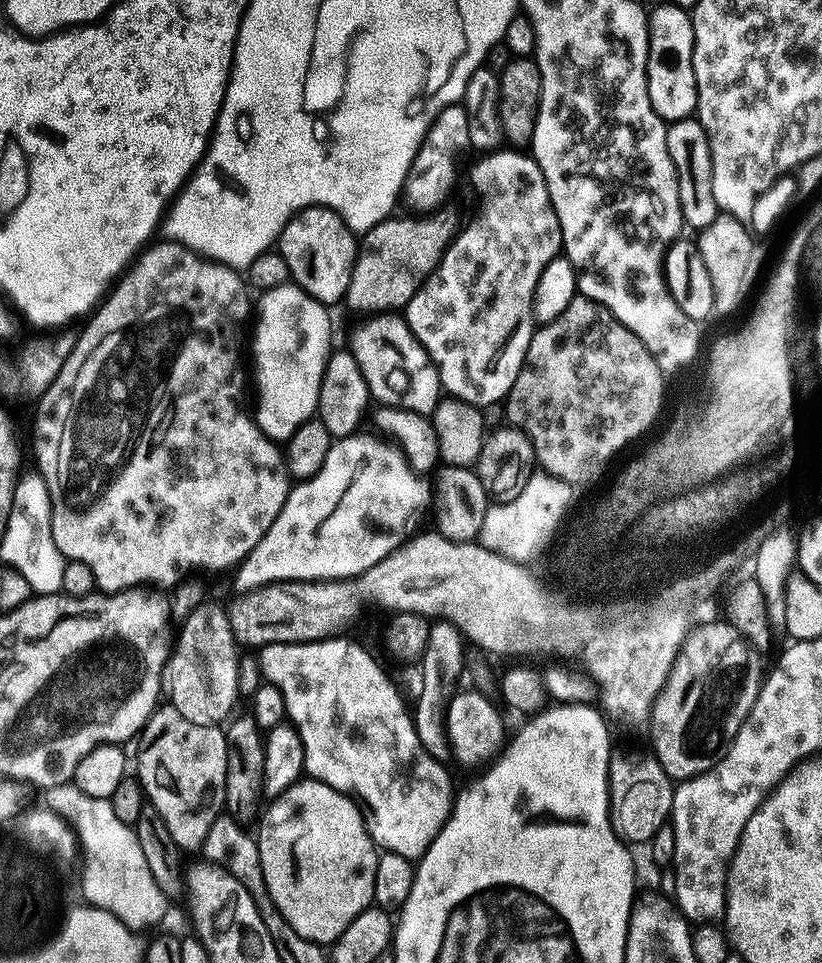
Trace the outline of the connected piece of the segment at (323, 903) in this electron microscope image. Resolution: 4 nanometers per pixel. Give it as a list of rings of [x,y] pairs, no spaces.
[[[301,778],[296,783],[291,784],[281,796],[275,797],[263,809],[262,819],[259,821],[258,839],[256,845],[260,851],[260,861],[262,862],[262,874],[266,878],[266,886],[270,890],[270,898],[274,898],[274,906],[286,918],[286,922],[296,933],[304,940],[310,940],[313,944],[321,946],[331,945],[350,926],[358,914],[362,914],[373,903],[372,895],[374,894],[374,876],[378,866],[378,849],[376,843],[372,841],[372,835],[368,833],[368,828],[364,824],[364,814],[359,804],[351,796],[343,796],[338,790],[334,790],[329,784],[323,784],[320,780],[311,778]]]

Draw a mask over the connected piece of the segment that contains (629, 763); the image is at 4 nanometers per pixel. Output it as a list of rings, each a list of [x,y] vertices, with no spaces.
[[[628,752],[616,753],[609,759],[608,790],[609,819],[612,828],[621,839],[632,842],[651,841],[659,824],[663,821],[660,814],[662,802],[667,799],[672,788],[671,779],[653,755]]]

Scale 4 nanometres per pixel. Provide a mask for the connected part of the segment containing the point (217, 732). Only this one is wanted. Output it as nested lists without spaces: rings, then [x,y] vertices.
[[[157,707],[139,733],[140,753],[136,756],[138,783],[144,791],[147,803],[158,810],[160,820],[168,832],[168,839],[180,848],[199,849],[208,833],[208,826],[221,815],[224,808],[224,783],[228,761],[228,737],[223,727],[199,725],[184,718],[176,708]]]

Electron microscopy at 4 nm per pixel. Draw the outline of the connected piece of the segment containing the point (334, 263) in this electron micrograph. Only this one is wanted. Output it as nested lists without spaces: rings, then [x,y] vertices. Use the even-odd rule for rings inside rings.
[[[303,208],[280,231],[278,250],[290,266],[290,277],[325,306],[345,299],[355,265],[358,240],[348,223],[332,208]]]

